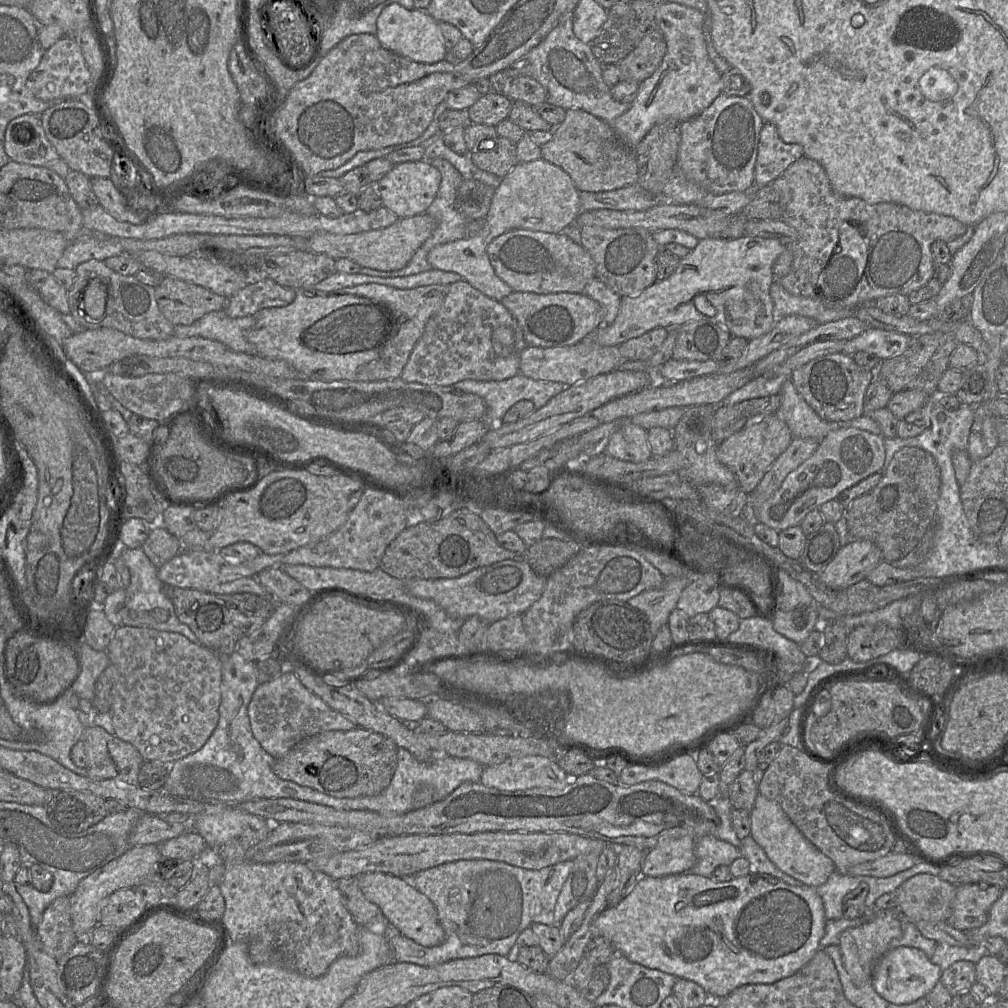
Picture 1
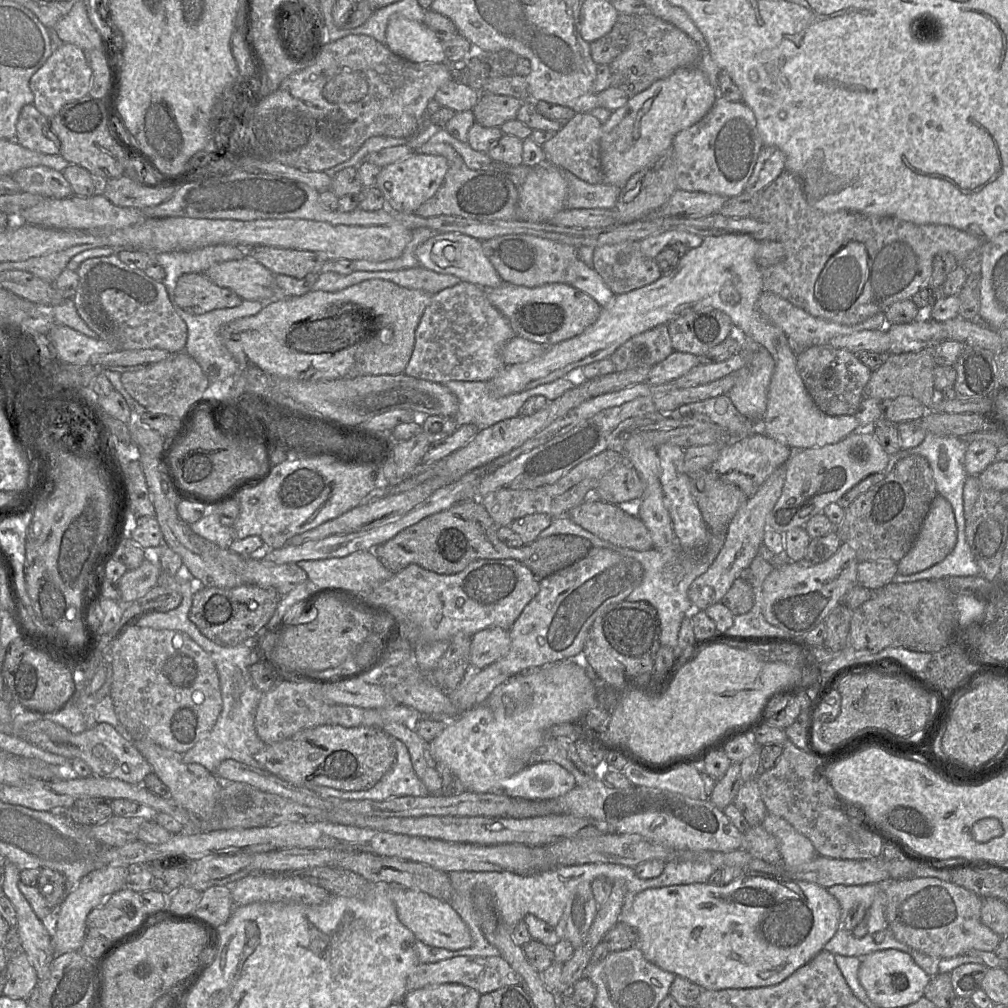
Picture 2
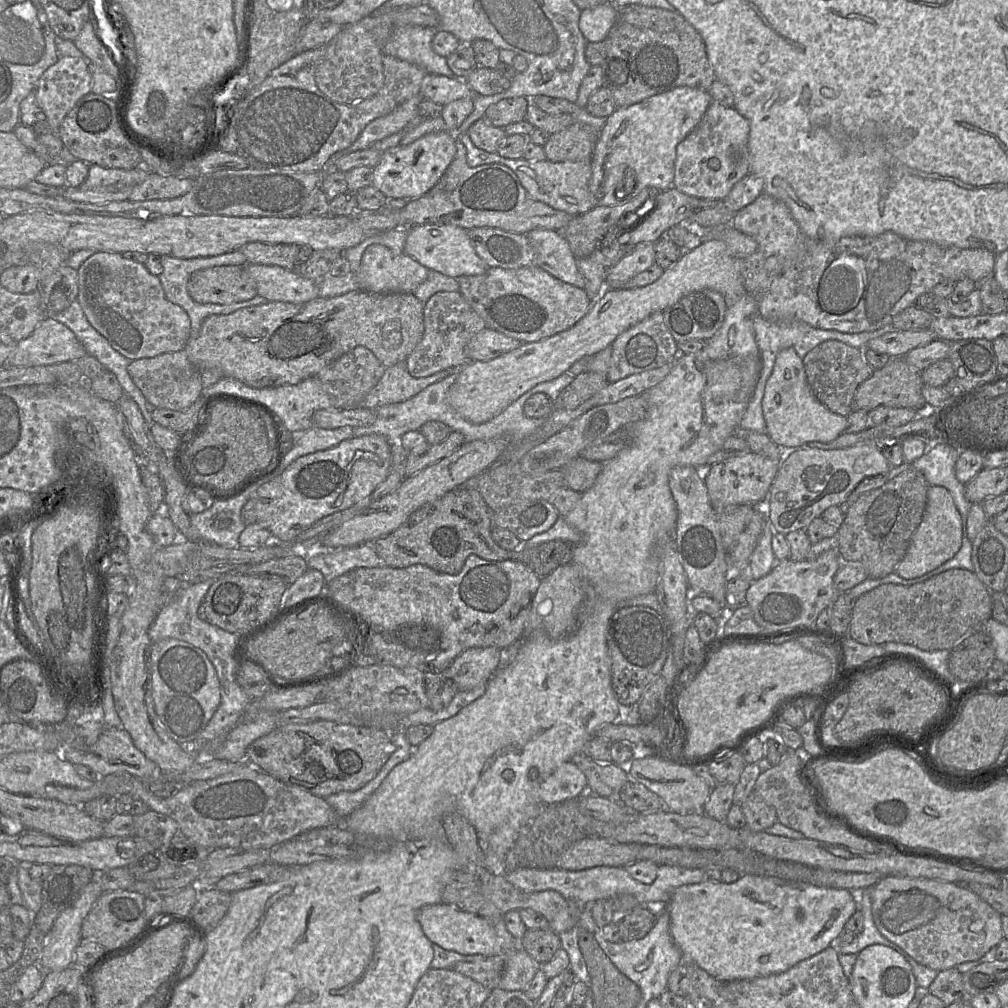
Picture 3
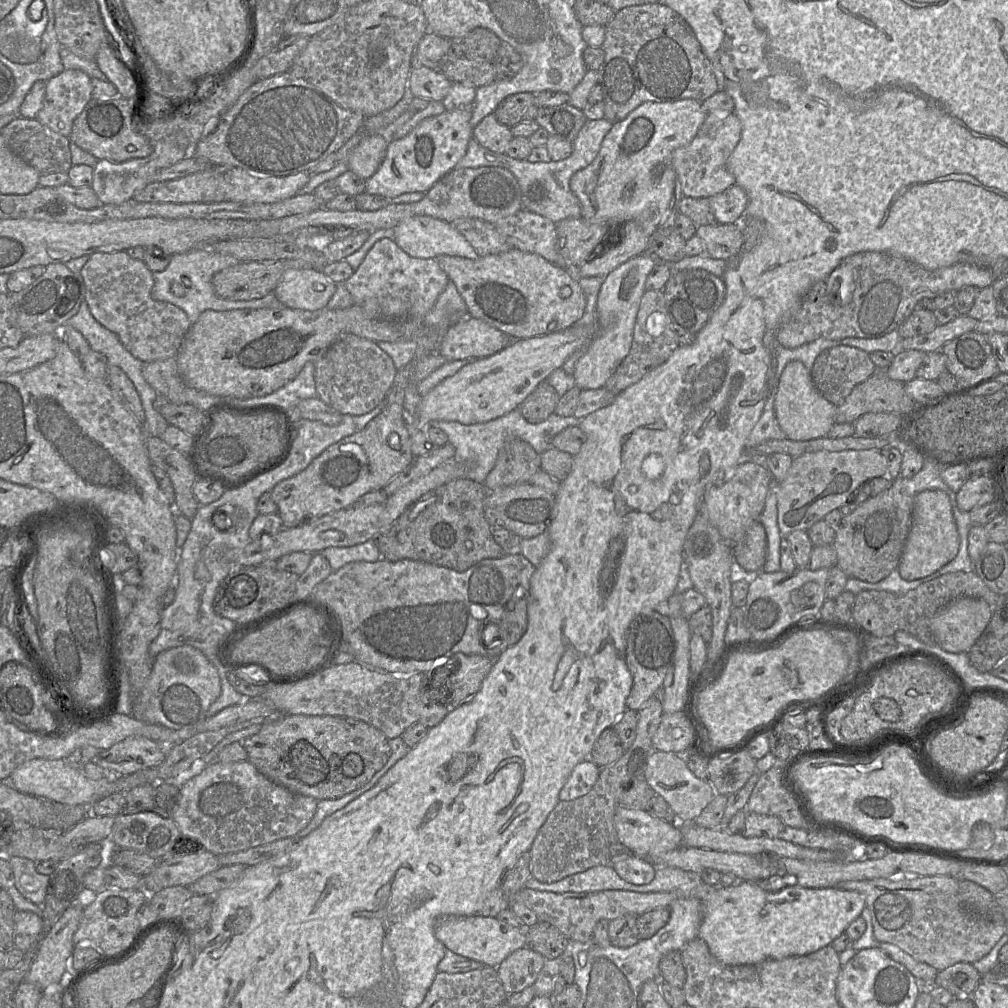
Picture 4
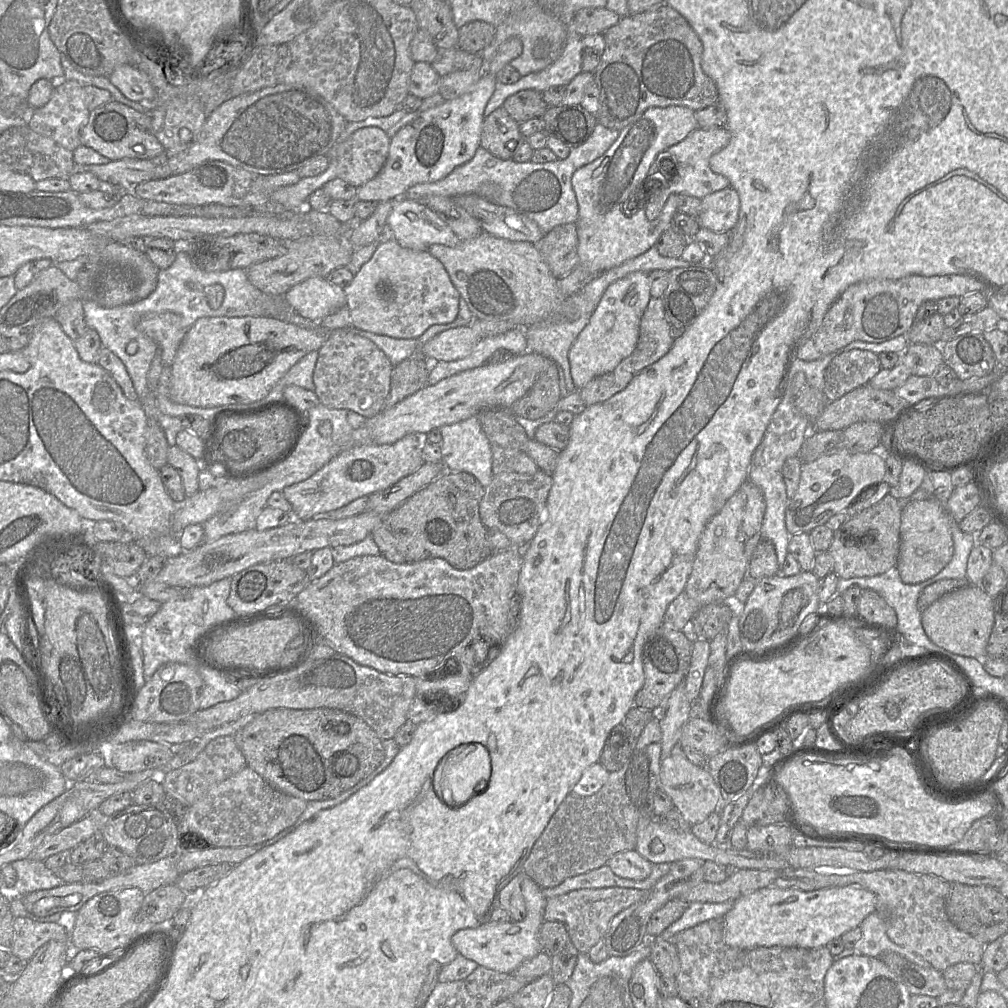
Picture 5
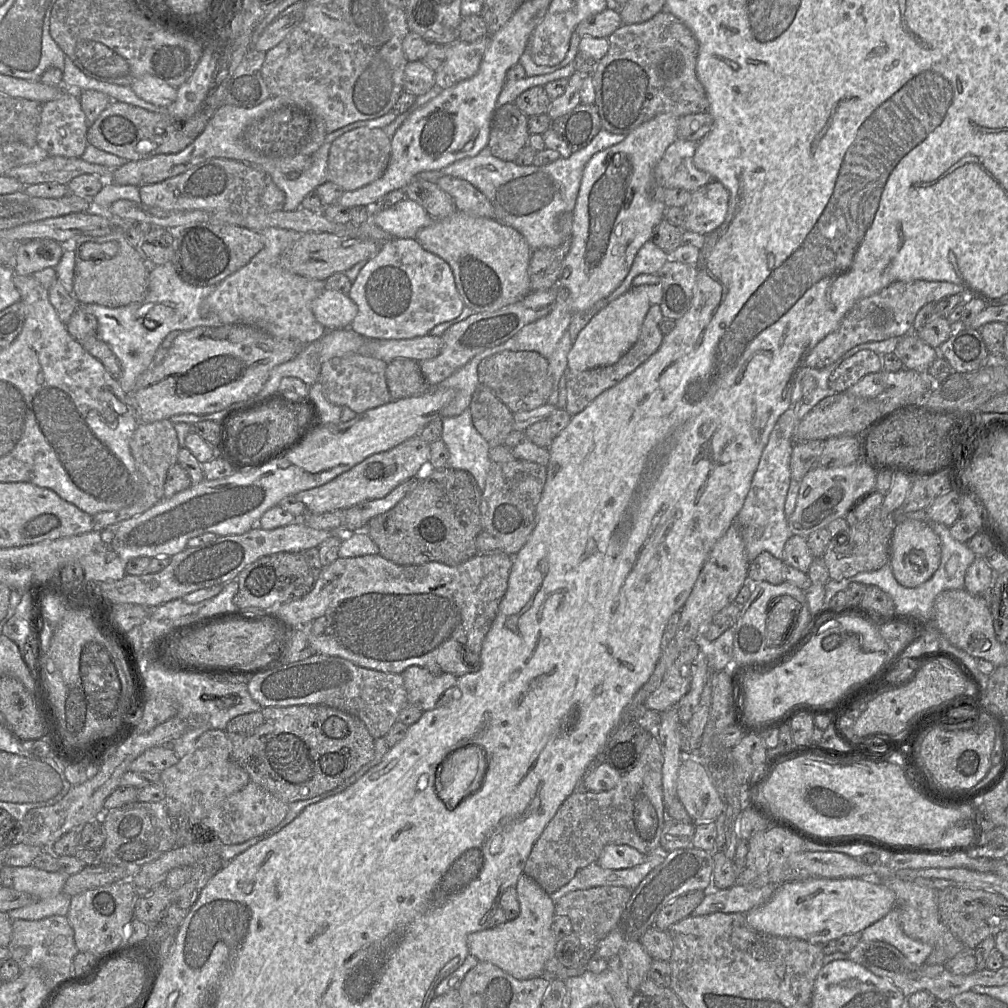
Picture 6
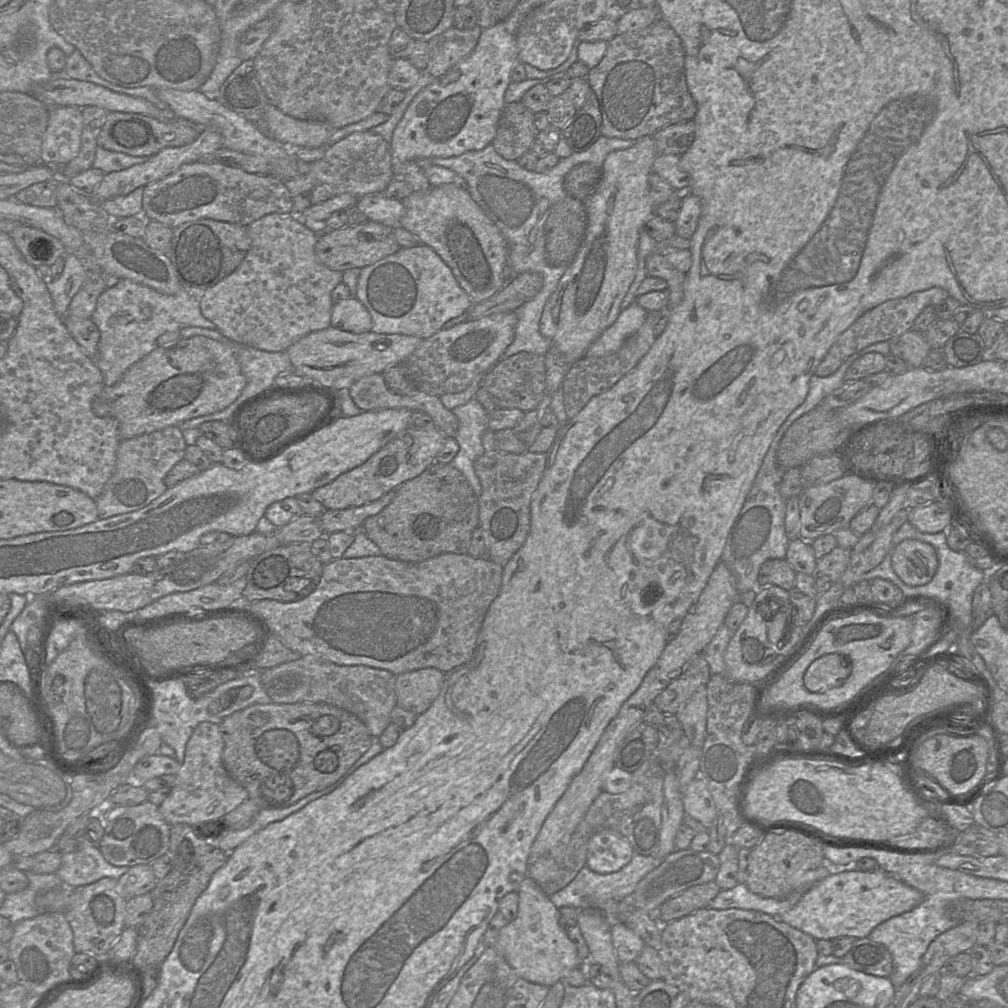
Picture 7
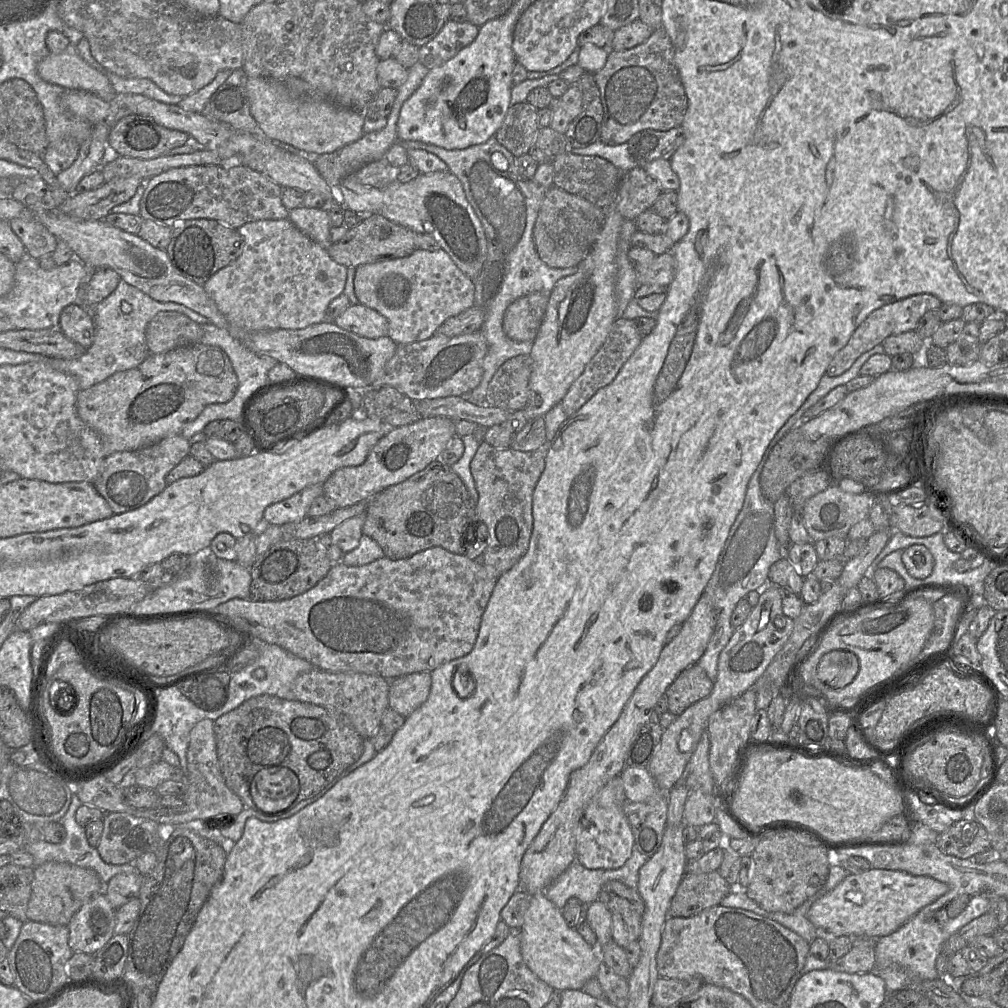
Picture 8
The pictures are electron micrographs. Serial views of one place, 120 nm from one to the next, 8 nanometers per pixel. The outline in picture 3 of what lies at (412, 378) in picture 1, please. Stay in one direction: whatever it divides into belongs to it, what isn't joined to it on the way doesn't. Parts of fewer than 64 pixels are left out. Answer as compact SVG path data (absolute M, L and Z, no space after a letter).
M459 291L438 292L424 304L424 334L407 357L407 369L416 378L431 376L446 369L459 369L469 362L465 347L471 338L486 327Z

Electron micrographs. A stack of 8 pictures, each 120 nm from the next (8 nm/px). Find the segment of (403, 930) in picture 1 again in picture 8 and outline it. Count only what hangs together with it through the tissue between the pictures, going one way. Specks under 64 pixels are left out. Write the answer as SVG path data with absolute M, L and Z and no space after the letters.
M545 892L531 896L519 930L521 954L528 968L555 991L580 990L585 983L596 978L601 960L601 947L596 941L594 948L579 934L576 928L567 925L562 911L545 895Z

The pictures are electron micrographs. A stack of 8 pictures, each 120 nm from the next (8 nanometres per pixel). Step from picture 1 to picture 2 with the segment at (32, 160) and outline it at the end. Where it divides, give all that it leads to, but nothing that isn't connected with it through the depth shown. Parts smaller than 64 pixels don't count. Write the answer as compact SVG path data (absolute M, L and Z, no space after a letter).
M26 104L20 111L16 122L16 142L40 153L60 153L60 141L50 128L50 119L34 104Z

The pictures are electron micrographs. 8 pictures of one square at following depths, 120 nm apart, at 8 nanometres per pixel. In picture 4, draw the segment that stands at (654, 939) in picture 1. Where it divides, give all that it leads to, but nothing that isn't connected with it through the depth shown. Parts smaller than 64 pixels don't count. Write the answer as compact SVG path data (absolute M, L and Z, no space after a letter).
M746 880L731 886L715 886L713 893L701 902L704 915L698 937L707 943L719 962L729 966L816 952L845 932L866 907L865 897L852 890L790 885L779 891L768 891Z

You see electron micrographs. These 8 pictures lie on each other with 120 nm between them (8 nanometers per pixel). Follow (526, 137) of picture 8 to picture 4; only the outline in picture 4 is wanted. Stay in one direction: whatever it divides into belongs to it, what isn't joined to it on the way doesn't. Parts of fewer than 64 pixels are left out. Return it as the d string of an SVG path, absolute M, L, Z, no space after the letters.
M494 113L484 117L473 128L473 136L481 146L498 154L505 154L510 141L514 138L511 128L501 124Z

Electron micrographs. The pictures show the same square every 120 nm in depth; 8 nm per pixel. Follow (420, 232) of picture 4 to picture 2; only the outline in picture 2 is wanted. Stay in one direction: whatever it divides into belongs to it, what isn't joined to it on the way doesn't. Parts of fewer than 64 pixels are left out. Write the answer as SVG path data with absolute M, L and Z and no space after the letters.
M455 232L435 234L416 248L415 255L420 266L437 273L456 276L461 281L483 289L498 288L503 284L503 280L485 256L482 242L468 235Z

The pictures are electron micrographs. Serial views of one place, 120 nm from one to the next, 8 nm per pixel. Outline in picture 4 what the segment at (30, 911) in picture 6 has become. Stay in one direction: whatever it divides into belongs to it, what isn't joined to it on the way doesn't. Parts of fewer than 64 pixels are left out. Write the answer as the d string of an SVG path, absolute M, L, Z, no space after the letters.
M8 857L15 877L15 887L30 902L42 906L49 876L36 871L35 862L23 857Z

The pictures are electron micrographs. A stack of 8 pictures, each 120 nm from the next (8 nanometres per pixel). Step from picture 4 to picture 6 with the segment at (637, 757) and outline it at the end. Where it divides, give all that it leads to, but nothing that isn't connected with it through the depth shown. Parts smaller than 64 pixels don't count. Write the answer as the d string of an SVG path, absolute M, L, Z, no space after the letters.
M653 734L635 766L621 775L614 788L591 792L578 787L560 805L532 846L523 874L535 880L550 895L566 885L578 870L596 863L606 845L628 845L644 855L660 846L665 820L662 765L659 740Z

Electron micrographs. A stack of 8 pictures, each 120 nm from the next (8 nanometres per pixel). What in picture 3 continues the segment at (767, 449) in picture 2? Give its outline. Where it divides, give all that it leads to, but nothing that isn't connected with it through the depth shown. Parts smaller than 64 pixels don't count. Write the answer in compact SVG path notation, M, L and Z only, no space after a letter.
M753 452L731 457L710 468L700 469L706 482L712 506L756 505L764 501L780 468L781 461Z

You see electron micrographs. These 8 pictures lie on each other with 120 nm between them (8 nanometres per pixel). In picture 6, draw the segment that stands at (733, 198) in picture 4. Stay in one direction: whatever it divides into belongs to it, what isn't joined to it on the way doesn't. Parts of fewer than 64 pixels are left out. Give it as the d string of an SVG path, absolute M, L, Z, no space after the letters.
M712 181L691 193L685 212L684 231L707 235L725 220L728 211L729 192L718 181Z

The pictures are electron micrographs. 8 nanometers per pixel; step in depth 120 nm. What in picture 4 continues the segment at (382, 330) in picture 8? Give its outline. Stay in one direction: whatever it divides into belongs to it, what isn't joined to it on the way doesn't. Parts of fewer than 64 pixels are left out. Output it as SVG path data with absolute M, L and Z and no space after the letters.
M289 269L273 293L287 308L316 311L326 308L335 290L336 284L321 270Z

